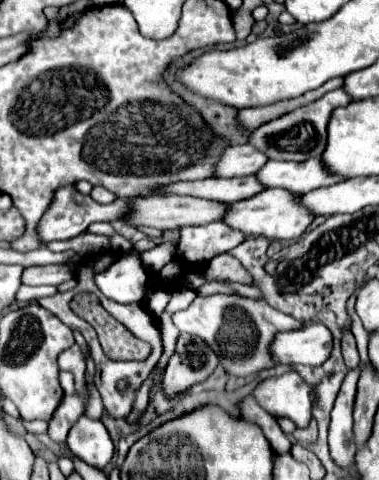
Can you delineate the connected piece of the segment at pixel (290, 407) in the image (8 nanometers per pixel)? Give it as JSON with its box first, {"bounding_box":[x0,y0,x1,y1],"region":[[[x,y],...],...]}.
{"bounding_box":[253,372,312,428],"region":[[[296,372],[268,378],[257,385],[253,395],[262,408],[276,418],[290,418],[298,428],[312,420],[311,386]]]}

